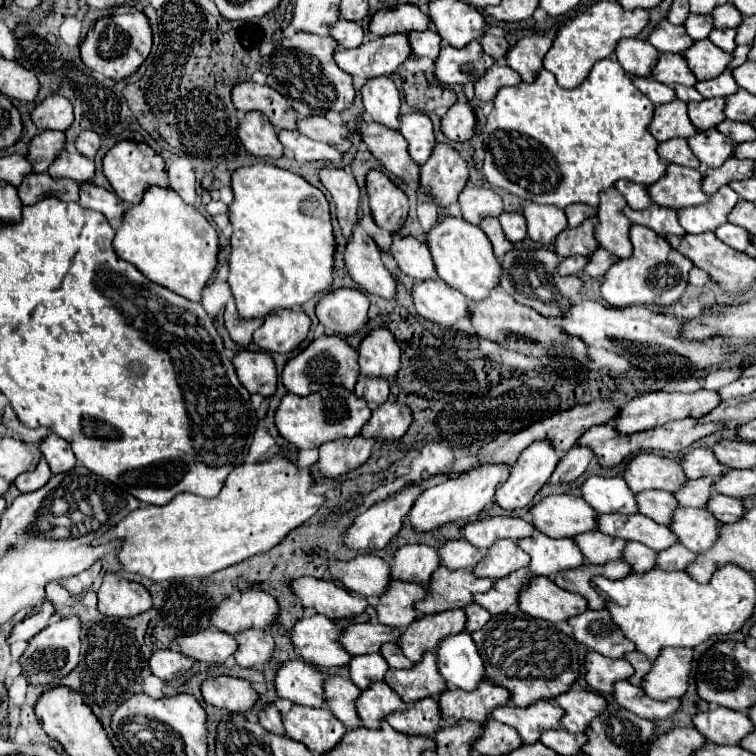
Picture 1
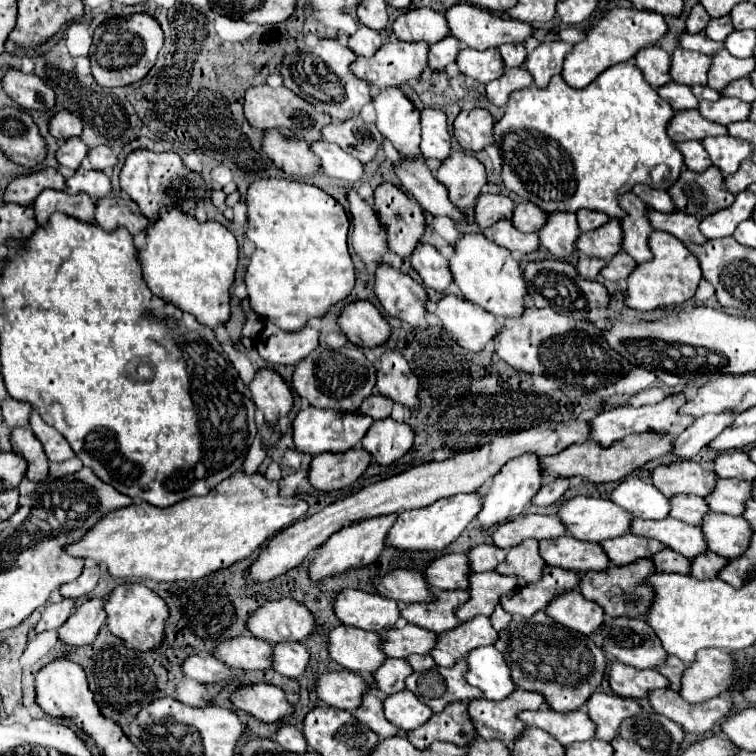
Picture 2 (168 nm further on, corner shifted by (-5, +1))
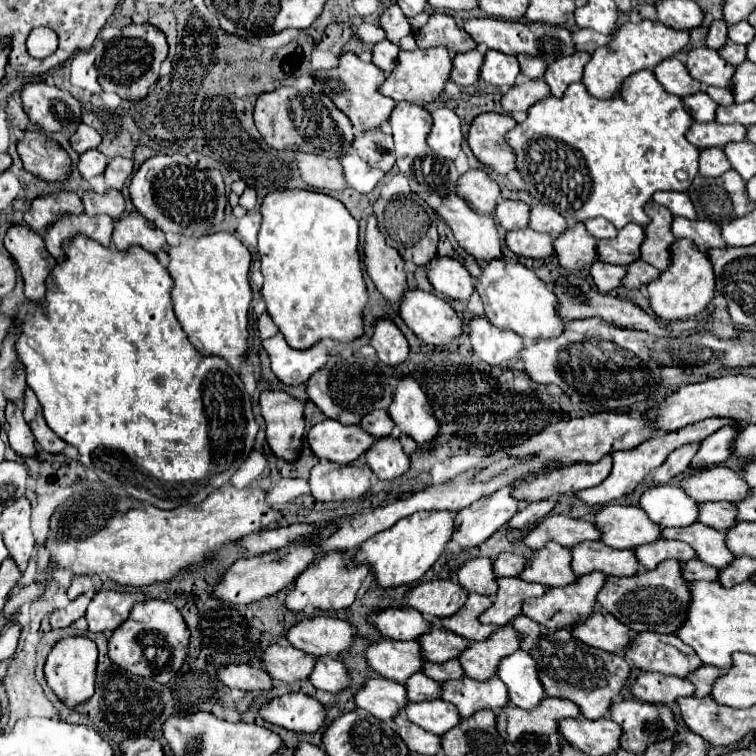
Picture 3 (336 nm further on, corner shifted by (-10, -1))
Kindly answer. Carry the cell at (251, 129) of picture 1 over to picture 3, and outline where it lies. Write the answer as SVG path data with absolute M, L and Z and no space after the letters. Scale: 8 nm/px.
M297 154L297 164L301 178L321 192L341 192L347 188L343 168L337 158L315 156L315 154Z

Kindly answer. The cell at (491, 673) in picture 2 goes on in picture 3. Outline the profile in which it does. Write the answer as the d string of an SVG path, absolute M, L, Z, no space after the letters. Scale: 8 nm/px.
M517 650L501 660L499 678L509 688L511 704L519 708L535 708L547 696L537 670L537 662L523 650Z

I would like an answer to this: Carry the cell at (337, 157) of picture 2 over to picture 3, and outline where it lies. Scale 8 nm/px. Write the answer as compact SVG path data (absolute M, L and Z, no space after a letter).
M357 154L343 156L341 166L345 170L347 184L351 188L355 188L357 192L371 192L381 182L381 178L385 176L381 170L375 170L375 168L367 166Z

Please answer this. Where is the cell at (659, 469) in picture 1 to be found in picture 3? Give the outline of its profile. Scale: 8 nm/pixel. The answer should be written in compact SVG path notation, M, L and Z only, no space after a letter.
M725 466L689 472L681 486L697 502L741 502L751 492L751 486L743 482L743 476Z

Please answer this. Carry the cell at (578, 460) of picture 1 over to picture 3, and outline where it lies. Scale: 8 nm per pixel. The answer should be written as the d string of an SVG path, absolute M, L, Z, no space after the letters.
M553 498L531 502L525 508L521 508L519 514L515 514L511 518L511 522L507 522L507 526L513 528L513 530L527 530L527 528L535 526L541 518L545 518L553 510L553 506L555 506L555 500Z

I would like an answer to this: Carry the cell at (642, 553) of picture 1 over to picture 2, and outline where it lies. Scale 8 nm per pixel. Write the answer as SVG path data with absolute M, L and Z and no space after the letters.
M664 548L662 552L656 552L652 556L652 562L654 562L656 572L680 572L680 574L688 574L688 570L690 570L690 560L680 556L678 552L674 552L670 548Z

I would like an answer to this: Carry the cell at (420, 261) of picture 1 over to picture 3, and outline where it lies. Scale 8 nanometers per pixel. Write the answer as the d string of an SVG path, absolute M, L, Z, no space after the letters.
M435 258L429 266L429 282L439 294L453 300L469 300L473 294L473 278L455 258Z

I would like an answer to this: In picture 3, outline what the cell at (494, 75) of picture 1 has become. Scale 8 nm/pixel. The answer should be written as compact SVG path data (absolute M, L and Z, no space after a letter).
M521 80L503 96L505 112L527 112L535 102L549 98L549 86L543 80Z

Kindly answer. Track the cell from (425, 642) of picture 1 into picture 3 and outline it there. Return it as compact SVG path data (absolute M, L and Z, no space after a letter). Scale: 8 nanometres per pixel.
M503 626L495 634L491 634L489 640L483 642L471 642L471 646L459 656L459 662L465 668L465 676L485 680L497 676L499 662L507 656L519 650L521 636L515 628Z

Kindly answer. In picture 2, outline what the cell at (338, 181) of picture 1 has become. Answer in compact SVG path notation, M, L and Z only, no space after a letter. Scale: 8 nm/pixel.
M354 188L348 190L350 214L352 214L352 246L368 268L374 268L386 252L386 232L376 212L358 196Z

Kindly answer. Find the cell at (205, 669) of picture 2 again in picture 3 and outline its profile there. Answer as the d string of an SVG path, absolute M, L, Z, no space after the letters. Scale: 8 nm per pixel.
M231 664L219 670L219 680L229 688L239 688L247 692L263 692L273 688L273 678L261 666L249 664Z

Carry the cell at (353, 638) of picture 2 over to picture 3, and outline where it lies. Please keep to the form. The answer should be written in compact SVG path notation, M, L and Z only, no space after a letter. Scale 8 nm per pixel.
M379 640L367 648L369 666L383 678L405 682L411 674L423 670L423 652L417 640Z

